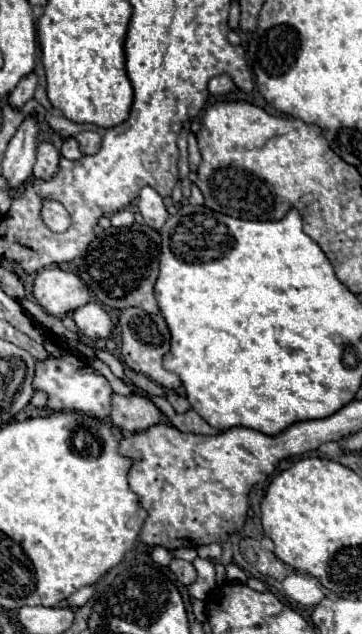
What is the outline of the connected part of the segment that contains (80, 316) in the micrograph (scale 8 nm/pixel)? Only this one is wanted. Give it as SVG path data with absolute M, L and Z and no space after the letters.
M88 302L86 306L74 310L72 318L74 318L78 330L86 338L92 338L92 340L108 338L112 332L112 320L110 320L108 312L96 302Z

